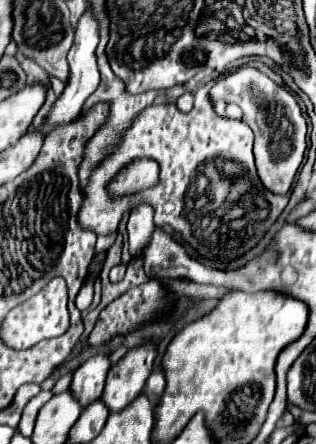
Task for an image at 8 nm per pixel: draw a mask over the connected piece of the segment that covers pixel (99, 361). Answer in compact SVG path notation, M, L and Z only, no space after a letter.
M104 353L92 355L86 359L76 371L72 379L72 393L80 401L80 405L90 405L92 401L102 397L106 385L106 373L110 369L110 357Z

